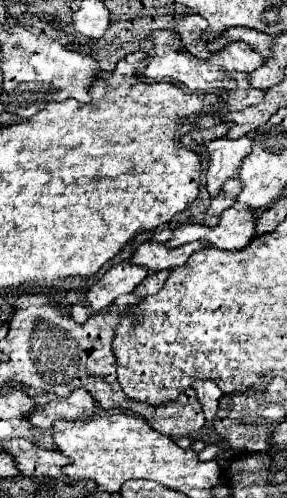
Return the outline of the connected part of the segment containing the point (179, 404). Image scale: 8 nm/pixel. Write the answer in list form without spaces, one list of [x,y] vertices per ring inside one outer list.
[[[193,388],[183,390],[175,400],[159,404],[159,412],[155,412],[155,420],[149,422],[152,427],[169,436],[195,434],[203,426],[203,412]]]

